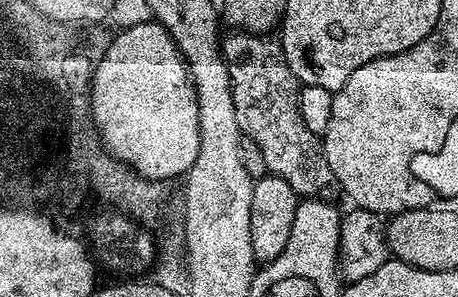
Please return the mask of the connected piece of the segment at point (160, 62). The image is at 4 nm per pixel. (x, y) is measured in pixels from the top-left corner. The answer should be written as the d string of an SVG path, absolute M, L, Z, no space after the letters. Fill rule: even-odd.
M149 22L130 26L113 35L105 56L98 62L92 76L90 111L96 115L100 128L104 128L108 144L112 144L124 160L136 164L140 172L148 172L148 176L167 176L171 182L175 181L178 176L183 177L190 166L194 166L194 158L198 158L200 131L196 88L188 77L184 55L161 24Z

